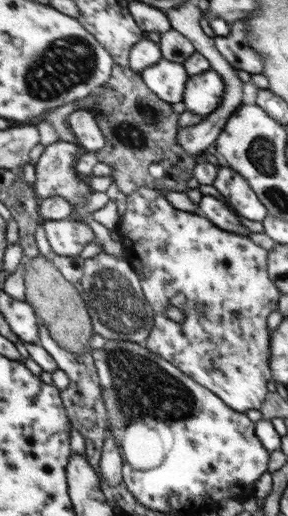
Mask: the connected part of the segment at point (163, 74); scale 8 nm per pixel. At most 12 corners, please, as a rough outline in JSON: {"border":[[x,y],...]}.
{"border":[[163,57],[140,72],[164,102],[183,99],[187,69]]}

